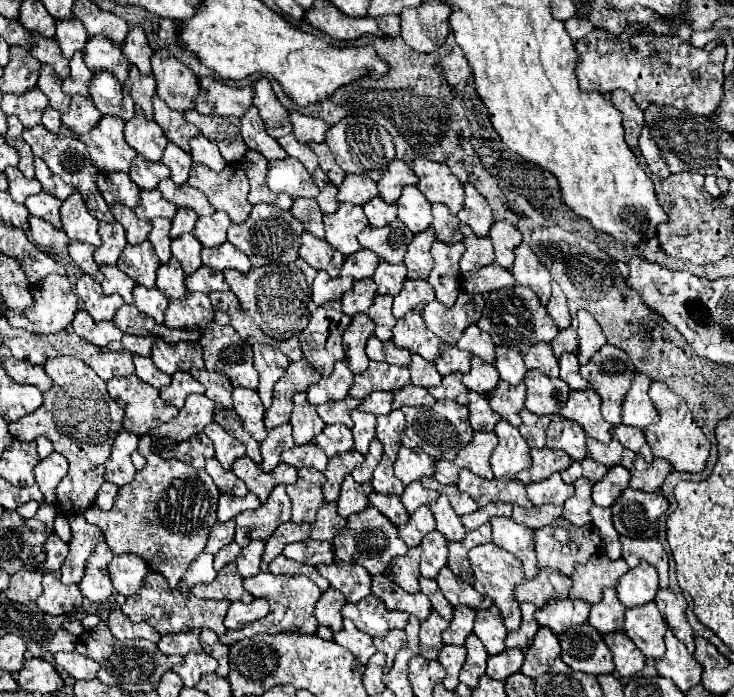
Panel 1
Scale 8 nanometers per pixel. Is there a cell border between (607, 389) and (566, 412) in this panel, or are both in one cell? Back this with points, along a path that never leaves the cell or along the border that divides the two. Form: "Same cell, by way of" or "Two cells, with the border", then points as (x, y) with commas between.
Two cells, with the border (590, 387), (600, 396), (601, 414), (614, 427)

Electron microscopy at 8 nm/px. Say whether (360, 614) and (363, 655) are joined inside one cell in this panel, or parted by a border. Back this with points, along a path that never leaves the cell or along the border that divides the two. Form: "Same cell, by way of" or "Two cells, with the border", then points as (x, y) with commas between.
Two cells, with the border (343, 617), (352, 620), (353, 624), (355, 624), (355, 626), (359, 630), (362, 630), (363, 632), (365, 632), (365, 634), (368, 634), (373, 639)

